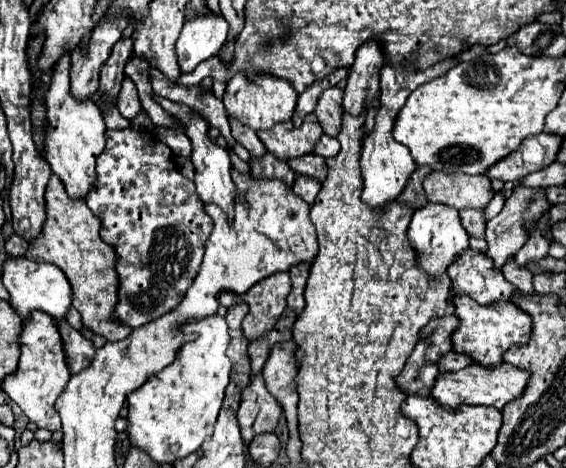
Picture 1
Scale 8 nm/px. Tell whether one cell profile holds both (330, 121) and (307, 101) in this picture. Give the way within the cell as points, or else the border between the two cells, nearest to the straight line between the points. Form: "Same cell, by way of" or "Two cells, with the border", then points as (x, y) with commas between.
Two cells, with the border (314, 112), (316, 105), (318, 104), (318, 101), (321, 99), (322, 93), (326, 89), (332, 87)

